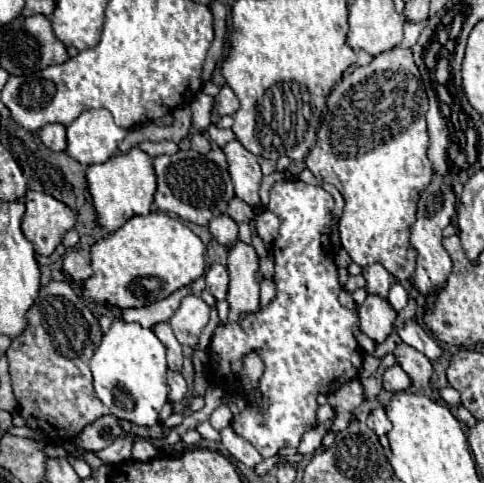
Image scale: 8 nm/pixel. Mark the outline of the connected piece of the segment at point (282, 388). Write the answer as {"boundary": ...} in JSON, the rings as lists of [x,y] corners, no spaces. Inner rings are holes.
{"boundary":[[[278,179],[270,189],[268,211],[272,211],[280,221],[280,235],[272,243],[274,263],[276,263],[276,297],[262,309],[254,313],[246,313],[242,321],[242,329],[246,339],[240,339],[240,321],[218,325],[212,333],[208,355],[210,355],[210,383],[224,387],[230,395],[238,393],[238,381],[242,377],[242,359],[248,353],[258,353],[264,363],[264,373],[258,383],[262,397],[268,401],[268,409],[258,407],[258,399],[254,395],[246,397],[246,409],[242,409],[232,419],[232,429],[252,443],[262,457],[274,457],[280,447],[298,447],[302,435],[316,425],[318,403],[316,397],[320,393],[334,393],[344,383],[358,377],[362,369],[362,351],[354,337],[354,327],[360,325],[358,309],[348,309],[338,301],[338,273],[332,251],[328,247],[328,227],[332,221],[334,199],[322,187],[306,185],[302,181],[286,181]]]}

